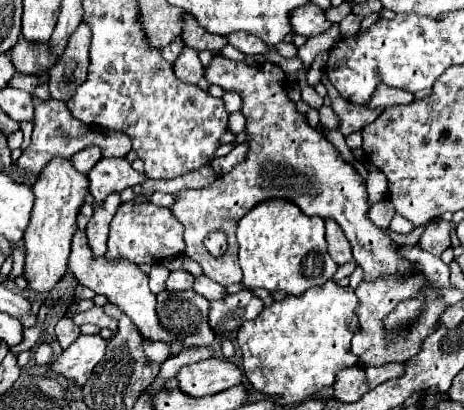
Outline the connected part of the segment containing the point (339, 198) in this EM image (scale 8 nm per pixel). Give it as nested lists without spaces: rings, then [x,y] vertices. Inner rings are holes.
[[[217,54],[205,66],[205,78],[209,84],[217,84],[223,90],[241,94],[241,112],[247,120],[245,144],[249,146],[249,152],[247,158],[235,164],[223,180],[215,180],[213,184],[197,190],[179,190],[175,202],[169,206],[173,216],[185,226],[185,256],[199,262],[203,274],[221,286],[241,282],[241,268],[237,262],[239,248],[235,248],[237,222],[259,202],[277,198],[295,202],[307,216],[333,218],[349,238],[353,246],[353,258],[365,270],[365,280],[375,280],[381,274],[393,274],[397,270],[411,272],[417,268],[417,264],[401,258],[397,254],[397,244],[385,234],[385,230],[377,228],[367,218],[369,204],[363,178],[353,166],[349,166],[349,162],[341,158],[337,148],[323,134],[319,134],[319,130],[311,128],[305,116],[297,112],[295,104],[287,98],[287,78],[279,66],[271,62],[249,66],[243,60],[233,62]],[[219,228],[227,234],[229,248],[225,256],[211,262],[203,240],[209,232]]]

